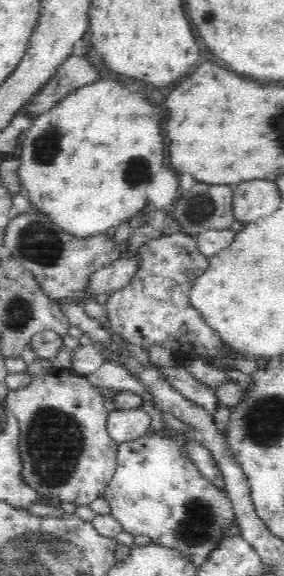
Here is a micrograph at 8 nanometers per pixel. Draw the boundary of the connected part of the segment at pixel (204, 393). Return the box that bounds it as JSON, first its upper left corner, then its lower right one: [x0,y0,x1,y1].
[153,365,220,417]

